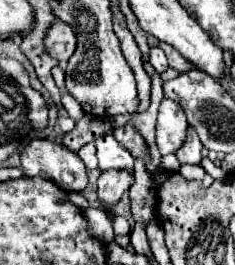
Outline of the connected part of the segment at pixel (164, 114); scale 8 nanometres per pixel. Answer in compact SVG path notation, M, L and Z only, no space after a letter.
M163 99L157 117L157 147L163 157L175 153L185 143L187 127L183 107L171 99Z

